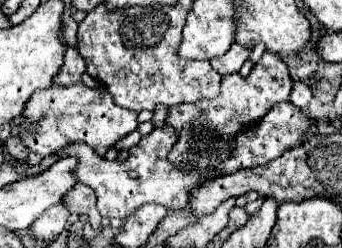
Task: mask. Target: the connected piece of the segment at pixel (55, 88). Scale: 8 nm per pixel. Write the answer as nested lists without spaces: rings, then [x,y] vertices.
[[[53,83],[47,89],[37,89],[17,121],[21,143],[29,151],[35,151],[43,157],[53,155],[61,147],[75,141],[87,143],[91,149],[95,149],[97,155],[103,157],[107,149],[111,149],[119,139],[123,139],[135,129],[137,129],[135,111],[115,105],[113,97],[105,89],[91,89],[83,83],[75,83],[69,87]]]

